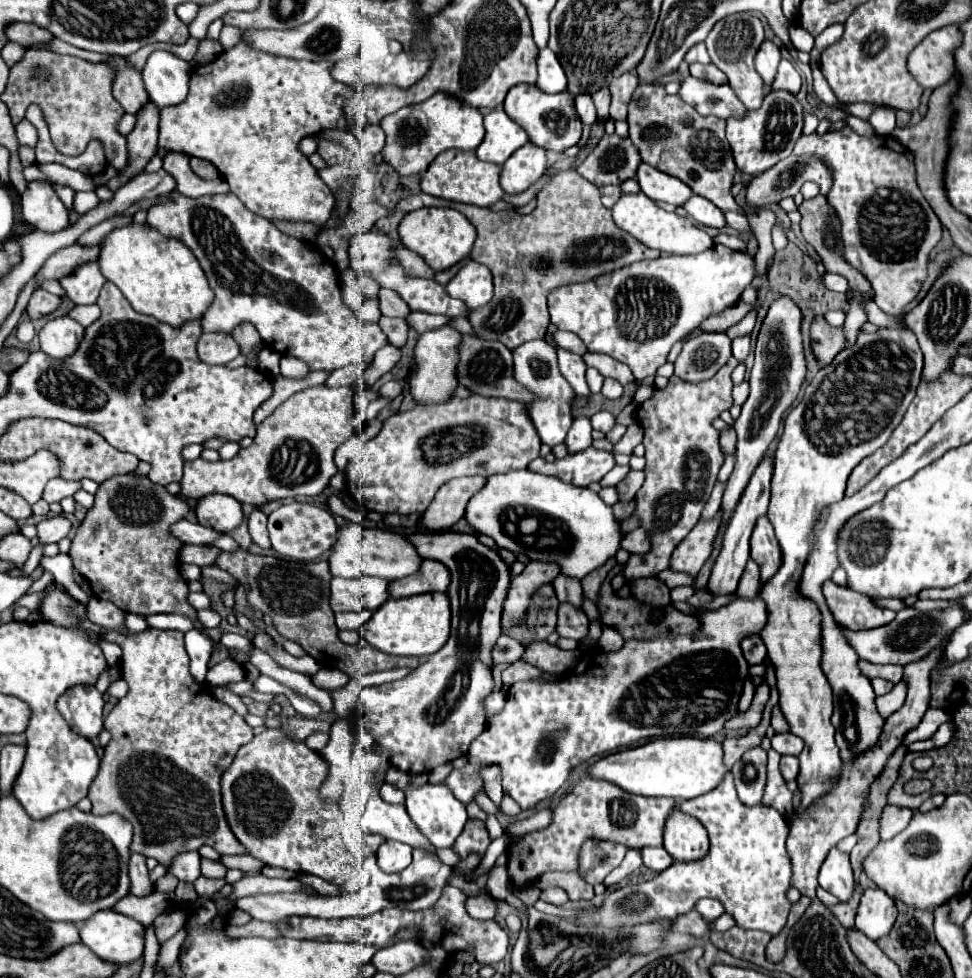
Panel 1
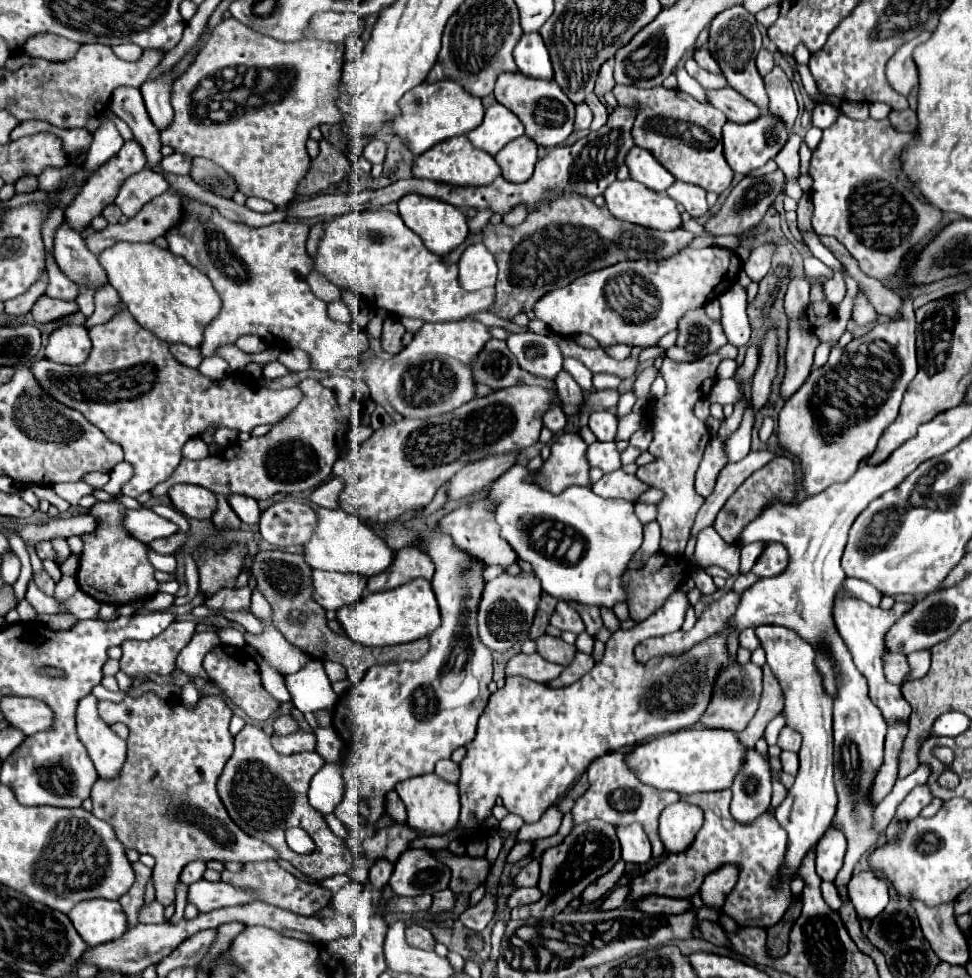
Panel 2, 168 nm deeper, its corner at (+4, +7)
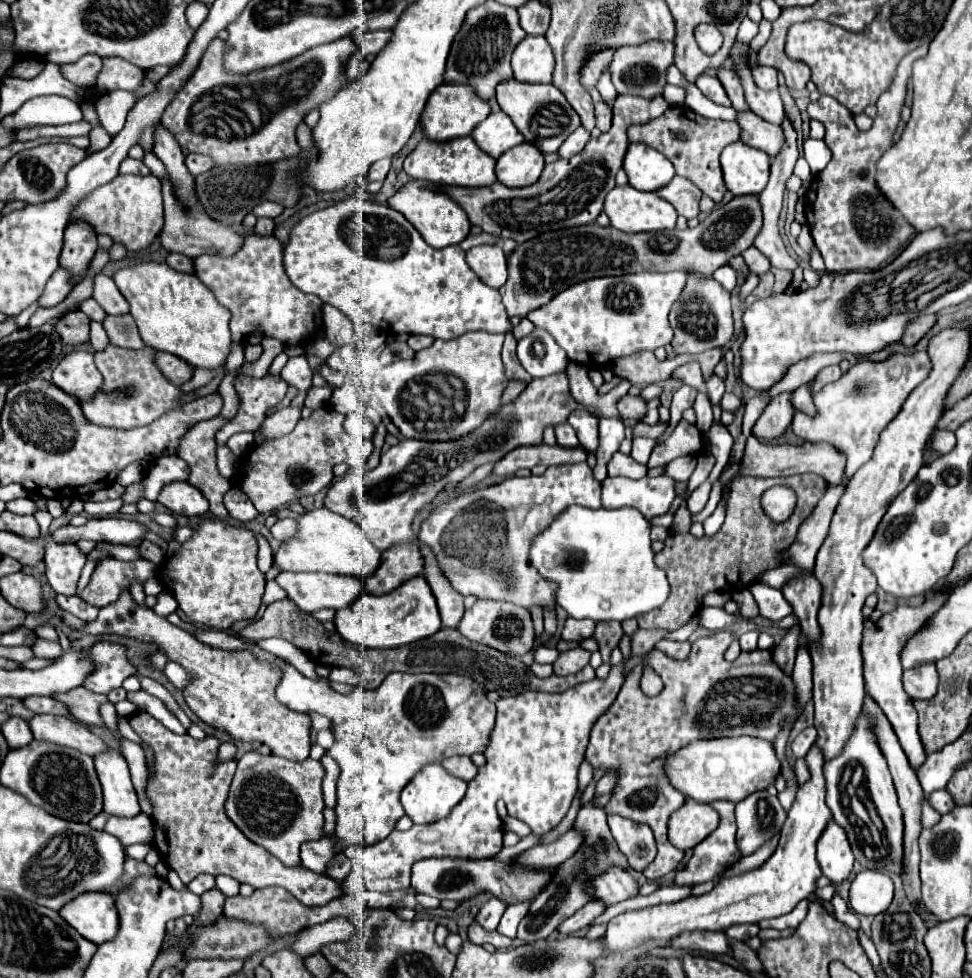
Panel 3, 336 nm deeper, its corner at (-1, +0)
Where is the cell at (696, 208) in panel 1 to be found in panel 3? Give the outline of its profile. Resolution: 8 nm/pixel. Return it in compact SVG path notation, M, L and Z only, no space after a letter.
M674 175L670 183L666 183L666 187L660 187L656 193L672 203L678 215L684 215L686 219L698 217L698 201L702 197L702 191L692 181Z

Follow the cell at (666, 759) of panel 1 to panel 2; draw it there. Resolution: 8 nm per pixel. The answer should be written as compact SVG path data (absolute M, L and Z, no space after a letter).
M697 726L641 742L629 754L625 754L625 764L643 784L687 796L695 792L715 792L729 788L735 774L739 772L743 756L745 748L737 740L735 732Z

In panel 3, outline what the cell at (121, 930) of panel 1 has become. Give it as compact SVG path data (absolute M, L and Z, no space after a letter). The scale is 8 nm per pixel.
M90 891L80 895L62 907L60 917L96 945L110 941L118 933L118 911L110 893Z

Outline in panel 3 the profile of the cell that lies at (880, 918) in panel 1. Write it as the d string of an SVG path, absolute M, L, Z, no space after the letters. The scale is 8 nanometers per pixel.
M862 871L850 885L850 907L858 915L878 915L888 909L894 895L892 879L882 871Z

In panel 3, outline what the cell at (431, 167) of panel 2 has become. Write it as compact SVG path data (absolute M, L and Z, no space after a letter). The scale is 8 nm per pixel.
M458 137L454 141L430 141L422 139L416 149L404 159L404 171L412 179L426 179L430 183L460 185L460 187L486 187L496 181L496 161L486 155L472 137Z

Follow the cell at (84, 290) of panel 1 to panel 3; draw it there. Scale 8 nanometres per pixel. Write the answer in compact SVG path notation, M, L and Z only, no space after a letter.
M92 321L92 327L90 327L90 343L92 343L94 351L104 351L108 347L108 335L106 335L102 323L94 323Z

